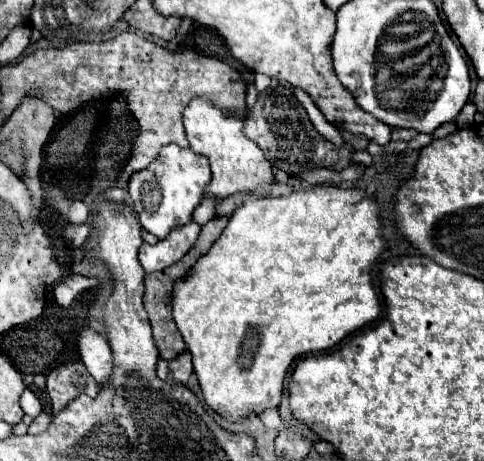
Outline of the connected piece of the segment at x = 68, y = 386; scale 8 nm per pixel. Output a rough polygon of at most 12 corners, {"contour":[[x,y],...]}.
{"contour":[[81,362],[47,374],[53,410],[79,394],[95,398],[99,386]]}

